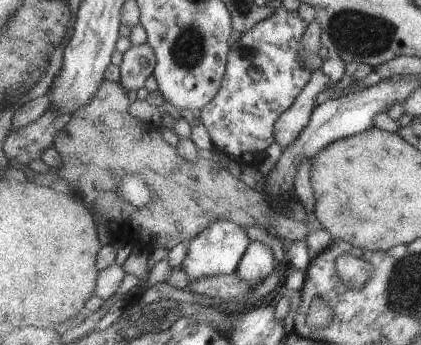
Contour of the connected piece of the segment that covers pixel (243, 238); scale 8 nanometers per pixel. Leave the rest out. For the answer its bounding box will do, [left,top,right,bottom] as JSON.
[183,220,251,281]

